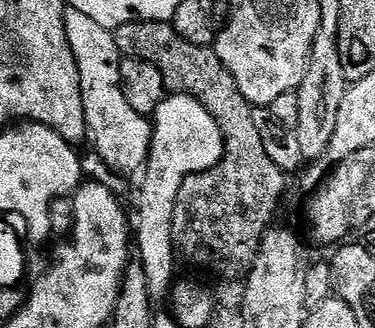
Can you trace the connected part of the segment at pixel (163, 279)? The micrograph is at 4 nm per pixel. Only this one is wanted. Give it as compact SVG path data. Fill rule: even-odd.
M188 93L165 96L152 116L152 143L145 164L144 183L140 193L141 266L149 290L156 291L169 285L174 275L173 215L178 191L185 179L213 169L224 157L224 133L209 109Z

